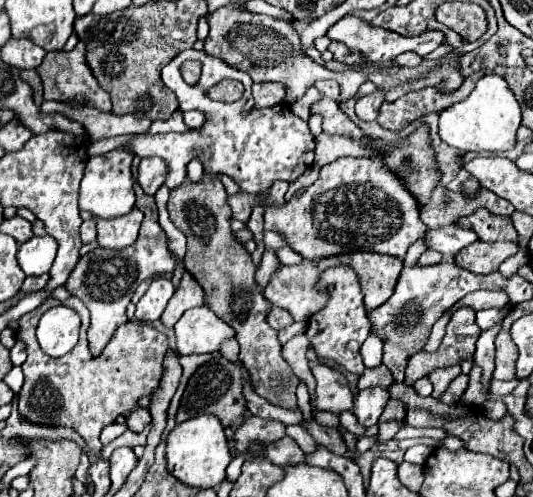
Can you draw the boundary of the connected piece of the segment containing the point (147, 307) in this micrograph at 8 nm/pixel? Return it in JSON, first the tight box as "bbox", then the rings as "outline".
{"bbox":[136,278,174,322],"outline":[[[156,278],[148,292],[136,304],[136,320],[154,322],[162,316],[168,300],[174,294],[174,286],[170,278]]]}

